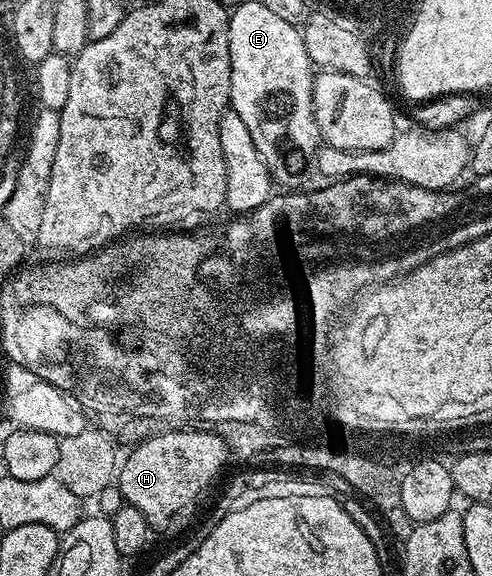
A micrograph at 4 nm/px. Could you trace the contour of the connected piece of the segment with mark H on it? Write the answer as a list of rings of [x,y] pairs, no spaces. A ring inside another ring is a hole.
[[[169,429],[161,435],[135,444],[128,456],[123,456],[118,467],[118,483],[120,481],[121,500],[134,506],[145,517],[149,528],[156,531],[176,531],[192,515],[192,502],[215,481],[230,455],[230,448],[224,438],[215,430],[212,431],[175,431]]]

